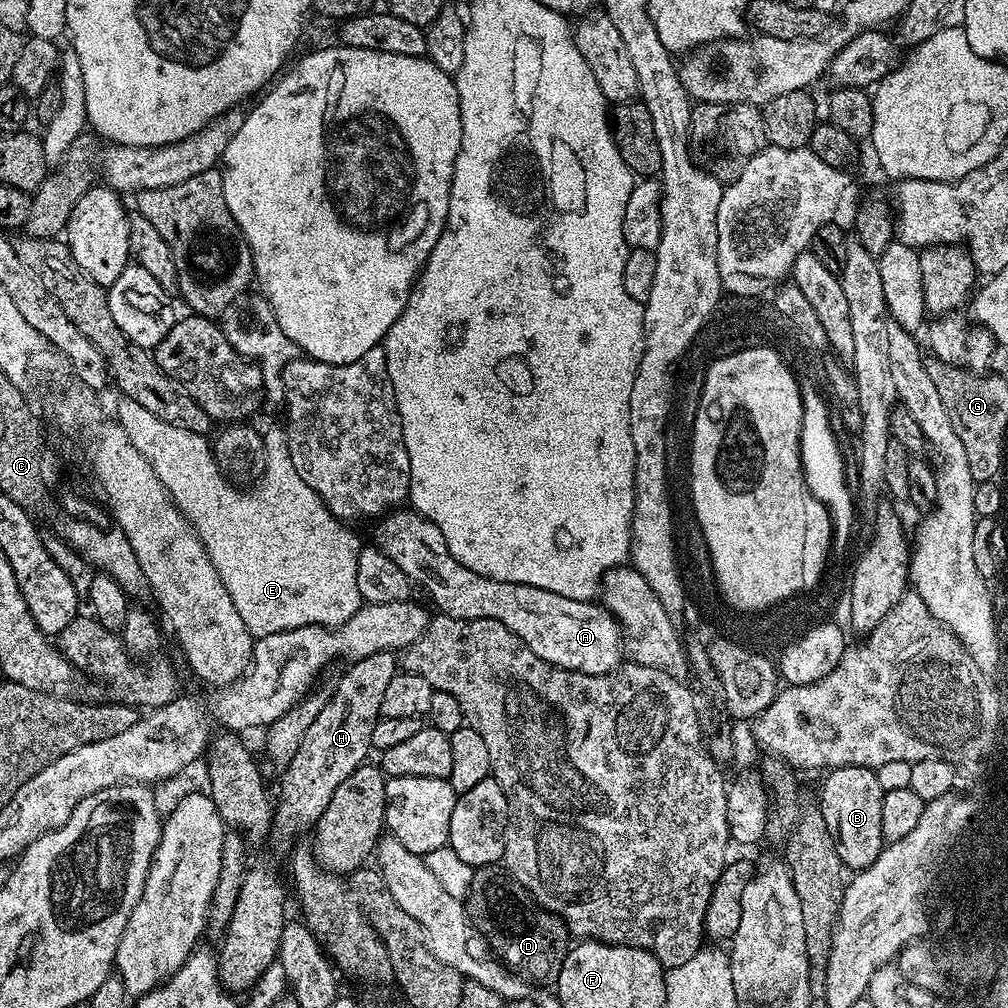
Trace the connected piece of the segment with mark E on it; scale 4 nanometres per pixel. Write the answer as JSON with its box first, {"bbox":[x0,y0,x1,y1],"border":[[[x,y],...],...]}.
{"bbox":[115,394,362,638],"border":[[[127,394],[119,398],[115,419],[122,430],[126,430],[130,442],[134,442],[134,446],[150,462],[154,474],[158,474],[162,486],[172,497],[173,504],[188,519],[192,531],[203,542],[214,570],[218,570],[218,578],[222,578],[222,586],[226,586],[226,594],[230,594],[230,602],[234,602],[238,615],[242,622],[246,622],[246,630],[253,638],[311,624],[319,628],[336,628],[354,618],[362,603],[358,594],[361,541],[356,541],[355,534],[348,529],[351,527],[337,520],[319,494],[302,482],[302,474],[294,470],[288,434],[283,427],[263,433],[264,475],[251,490],[241,490],[225,477],[216,464],[214,448],[207,435],[168,425]]]}

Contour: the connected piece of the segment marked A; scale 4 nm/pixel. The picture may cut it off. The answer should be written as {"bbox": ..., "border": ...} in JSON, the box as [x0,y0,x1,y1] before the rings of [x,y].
{"bbox":[375,510,622,676],"border":[[[415,510],[404,511],[393,511],[377,523],[381,524],[376,528],[375,547],[381,548],[408,575],[408,579],[412,583],[421,583],[426,586],[432,595],[432,604],[435,607],[440,607],[437,609],[443,615],[453,616],[459,620],[486,618],[502,622],[502,626],[506,626],[506,630],[513,632],[533,654],[545,660],[547,664],[553,664],[556,668],[597,676],[620,667],[622,663],[620,624],[603,603],[562,598],[562,594],[538,590],[536,586],[511,584],[501,580],[491,580],[482,574],[474,574],[474,570],[466,570],[466,566],[462,566],[453,558],[446,546],[446,538],[442,538],[442,530],[438,530],[438,526],[434,526],[434,522],[430,522]]]}

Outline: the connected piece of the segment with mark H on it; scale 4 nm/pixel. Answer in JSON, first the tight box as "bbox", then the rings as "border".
{"bbox":[274,652,398,836],"border":[[[375,652],[370,654],[370,658],[351,661],[348,668],[340,676],[340,681],[336,684],[336,689],[331,689],[326,706],[322,706],[322,711],[318,713],[318,718],[314,718],[310,730],[306,730],[306,738],[302,738],[298,751],[294,753],[294,758],[282,770],[284,776],[280,780],[280,801],[277,799],[274,804],[274,828],[284,836],[296,836],[304,827],[315,826],[322,818],[322,810],[330,806],[330,798],[334,798],[334,790],[354,774],[360,765],[369,759],[368,752],[373,751],[370,742],[370,734],[374,734],[374,726],[381,723],[382,717],[380,707],[382,697],[386,695],[386,689],[390,687],[390,682],[398,675],[398,656],[394,652]]]}

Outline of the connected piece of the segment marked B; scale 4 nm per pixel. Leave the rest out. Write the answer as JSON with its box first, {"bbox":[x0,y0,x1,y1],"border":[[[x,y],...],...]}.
{"bbox":[818,768,886,870],"border":[[[834,768],[825,776],[828,777],[818,791],[818,803],[822,818],[826,818],[826,830],[830,830],[830,838],[834,838],[838,858],[842,858],[848,870],[869,868],[886,843],[882,834],[884,791],[878,786],[875,771],[870,768]]]}

